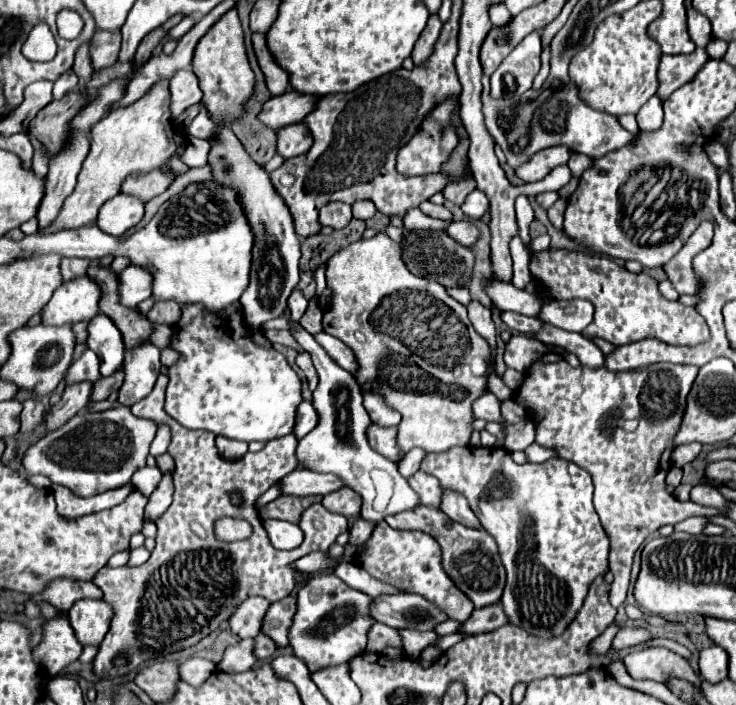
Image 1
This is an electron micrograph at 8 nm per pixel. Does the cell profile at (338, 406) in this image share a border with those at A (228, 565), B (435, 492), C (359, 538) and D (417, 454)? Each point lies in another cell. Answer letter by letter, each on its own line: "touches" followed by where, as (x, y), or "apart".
A: touches (295, 454)
B: touches (414, 491)
C: touches (367, 520)
D: touches (400, 473)

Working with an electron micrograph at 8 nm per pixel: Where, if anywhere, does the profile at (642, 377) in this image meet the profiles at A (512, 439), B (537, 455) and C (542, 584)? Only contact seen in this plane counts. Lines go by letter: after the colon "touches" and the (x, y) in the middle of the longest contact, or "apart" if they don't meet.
A: touches (534, 427)
B: touches (545, 448)
C: touches (593, 504)

